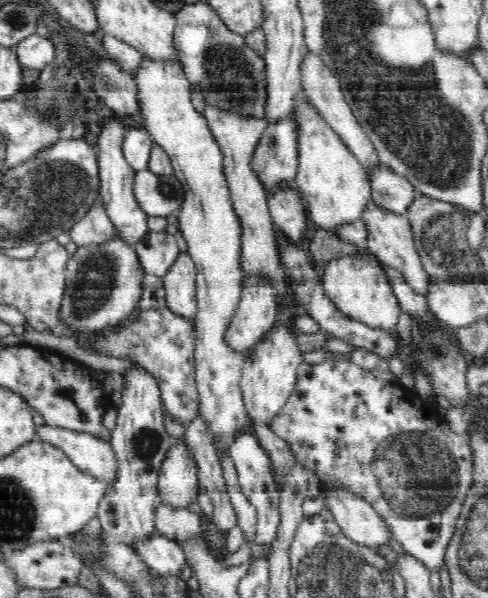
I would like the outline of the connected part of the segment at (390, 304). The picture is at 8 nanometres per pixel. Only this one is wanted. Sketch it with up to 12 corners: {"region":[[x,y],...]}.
{"region":[[378,258],[330,260],[326,297],[352,319],[381,330],[400,302]]}

